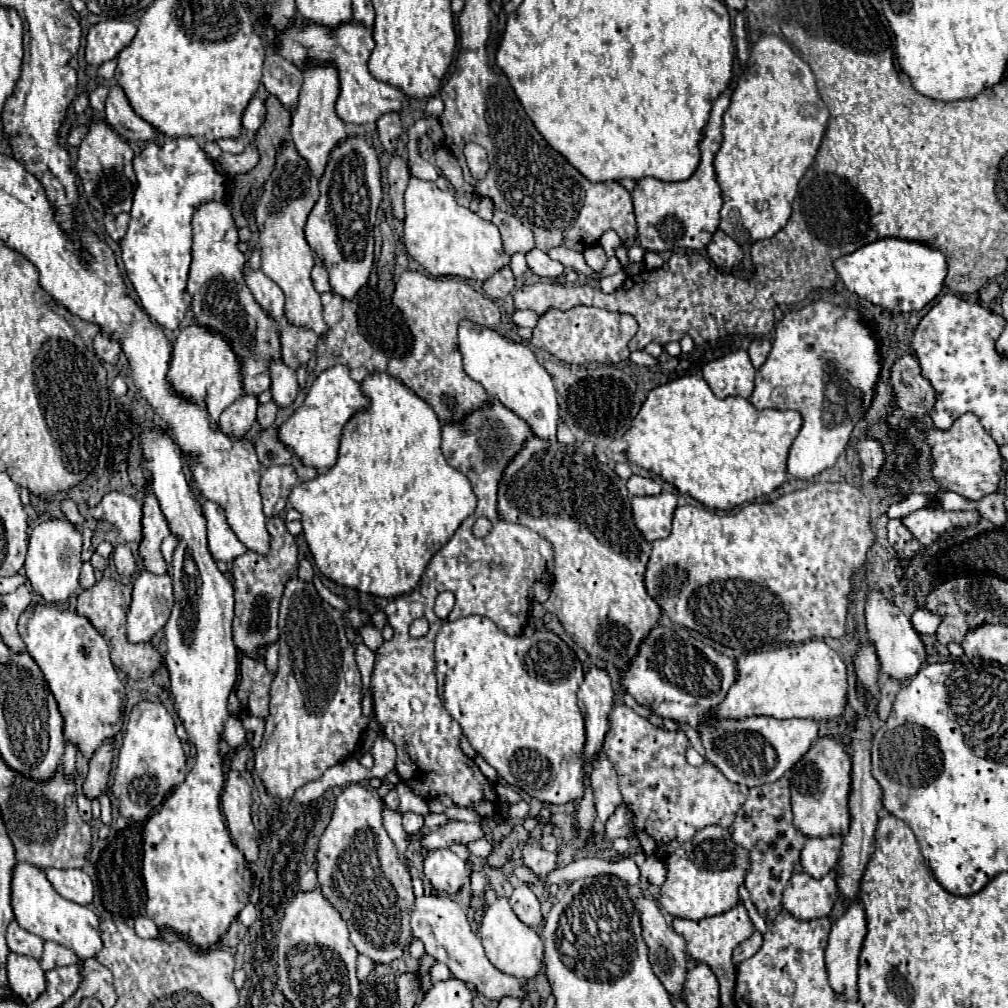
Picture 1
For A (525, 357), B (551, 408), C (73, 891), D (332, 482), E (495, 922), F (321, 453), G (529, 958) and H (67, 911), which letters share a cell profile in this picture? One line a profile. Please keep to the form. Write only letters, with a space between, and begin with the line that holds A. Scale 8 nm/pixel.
A B
C
D
E G
F
H

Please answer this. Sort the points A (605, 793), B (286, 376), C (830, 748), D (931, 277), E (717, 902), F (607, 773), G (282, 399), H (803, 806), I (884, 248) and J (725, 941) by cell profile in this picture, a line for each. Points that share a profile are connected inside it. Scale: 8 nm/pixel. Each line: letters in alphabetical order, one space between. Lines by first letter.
A F
B G
C H
D I
E
J

